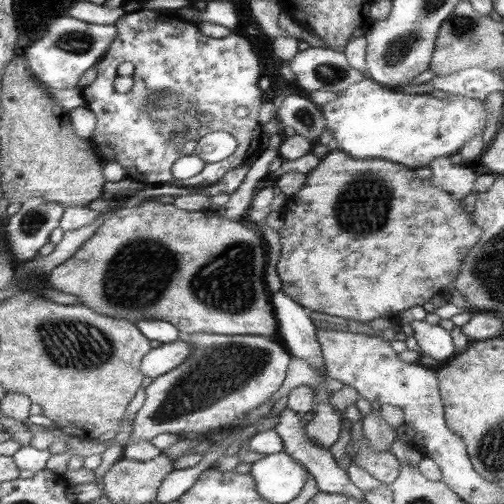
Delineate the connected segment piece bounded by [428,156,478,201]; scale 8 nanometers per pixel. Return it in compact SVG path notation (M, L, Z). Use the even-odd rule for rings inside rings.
M437 157L428 164L433 172L431 178L439 188L445 188L447 192L453 192L459 200L471 200L469 192L474 190L475 183L478 181L477 174L471 168L453 164L450 157Z

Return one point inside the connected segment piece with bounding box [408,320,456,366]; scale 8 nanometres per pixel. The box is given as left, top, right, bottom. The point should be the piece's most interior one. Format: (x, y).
(434, 341)

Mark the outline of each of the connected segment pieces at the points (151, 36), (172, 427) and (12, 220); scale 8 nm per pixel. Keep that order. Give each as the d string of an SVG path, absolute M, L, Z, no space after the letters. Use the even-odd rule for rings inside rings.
M145 6L137 12L125 12L115 24L118 35L104 59L97 65L97 80L83 90L86 106L97 116L98 125L91 141L94 144L108 145L114 153L115 161L129 172L129 178L145 180L145 182L151 182L151 185L155 182L157 185L171 182L171 184L187 186L187 188L205 188L217 184L227 172L243 166L256 156L262 148L264 138L262 125L259 124L259 114L270 94L263 94L264 91L259 88L259 80L264 74L261 70L261 62L257 59L257 53L247 38L237 31L231 32L226 37L211 38L202 34L196 23L189 19L175 15L173 18L167 18L163 16L163 12L145 9ZM123 62L131 62L134 65L133 76L118 76L117 68ZM239 107L247 108L249 114L244 118L237 118L235 110ZM203 112L213 116L209 123L199 121L199 116ZM220 130L229 132L237 138L236 152L227 160L207 163L197 176L190 179L175 178L173 164L183 156L195 154L196 146L203 136ZM177 132L185 134L187 138L183 147L177 147L175 143L171 143L173 134Z
M185 334L193 346L191 357L181 367L153 379L146 388L146 400L135 415L128 442L152 441L160 434L184 435L197 432L200 437L230 430L243 414L261 406L267 398L277 392L291 366L292 353L279 338L272 335L224 335L224 334Z
M32 198L6 220L5 240L13 256L14 269L33 260L39 254L39 248L49 244L51 233L60 227L65 210L57 202Z

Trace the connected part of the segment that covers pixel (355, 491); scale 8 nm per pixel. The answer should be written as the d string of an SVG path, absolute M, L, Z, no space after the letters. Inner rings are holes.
M285 408L280 413L279 422L274 426L279 436L284 440L285 452L294 456L301 464L304 464L312 476L316 478L317 486L321 492L344 494L350 497L357 497L364 500L364 491L361 490L349 476L349 471L339 468L335 456L331 450L318 445L308 435L308 421L303 419L302 413L296 410Z

